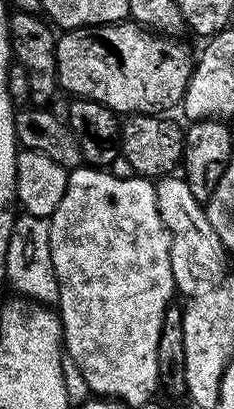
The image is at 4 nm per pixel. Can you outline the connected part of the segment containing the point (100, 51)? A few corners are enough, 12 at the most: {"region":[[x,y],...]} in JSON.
{"region":[[131,20],[56,39],[57,83],[121,116],[181,105],[194,54]]}

